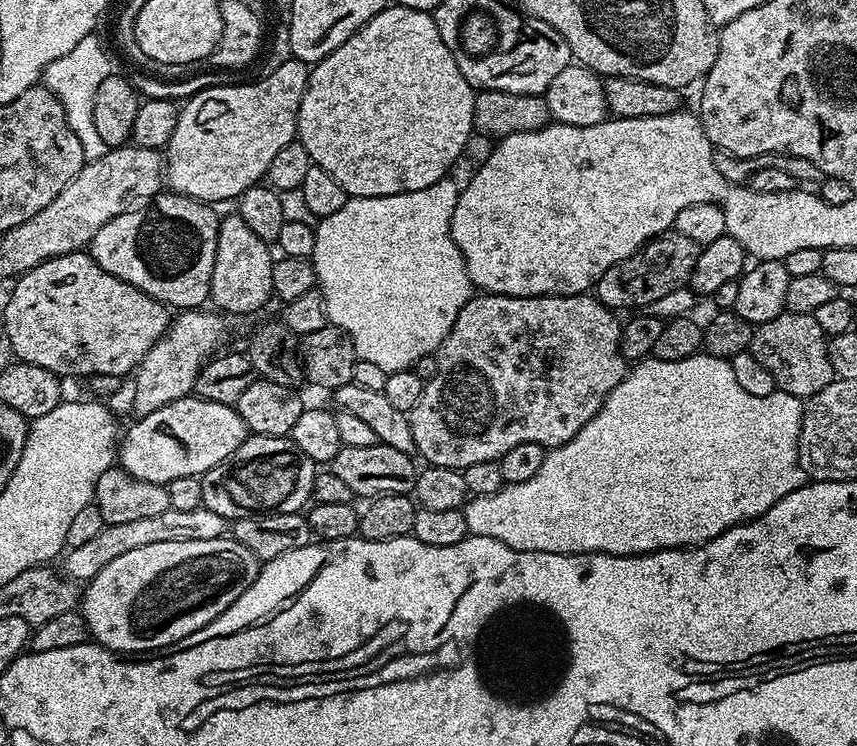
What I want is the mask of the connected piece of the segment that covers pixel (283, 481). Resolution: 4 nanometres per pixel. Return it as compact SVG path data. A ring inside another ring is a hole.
M252 434L230 458L218 462L218 466L200 477L204 507L222 514L229 522L240 520L245 514L300 512L312 500L317 471L314 461L306 458L288 436Z

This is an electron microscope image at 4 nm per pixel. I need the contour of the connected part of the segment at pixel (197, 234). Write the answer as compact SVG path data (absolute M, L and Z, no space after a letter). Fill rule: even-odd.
M171 190L161 191L142 210L130 210L130 214L118 214L118 218L110 218L106 226L93 234L90 255L98 266L102 266L102 270L114 274L114 278L125 280L150 298L167 304L169 309L203 309L212 295L210 278L214 274L214 254L218 250L221 217L216 216L216 211L213 205L202 200L195 200Z

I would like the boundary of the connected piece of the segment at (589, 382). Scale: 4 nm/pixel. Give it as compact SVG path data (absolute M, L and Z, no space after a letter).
M476 294L462 306L454 326L443 342L441 342L436 357L436 373L434 378L426 381L422 390L422 398L418 398L418 406L410 414L414 446L419 459L428 466L442 466L462 470L466 466L474 466L474 462L500 461L506 450L514 450L514 446L522 446L522 442L534 442L542 445L545 450L557 448L560 444L570 442L594 414L606 402L608 395L622 382L630 371L629 361L620 352L621 321L616 321L617 313L607 308L595 295L582 296L494 296L491 294Z

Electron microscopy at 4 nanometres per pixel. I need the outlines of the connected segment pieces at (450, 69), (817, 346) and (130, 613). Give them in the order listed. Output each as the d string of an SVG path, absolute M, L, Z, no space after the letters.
M389 6L382 9L366 26L359 28L338 50L334 50L326 58L319 60L309 71L308 85L302 94L302 106L298 110L296 135L298 143L306 146L306 154L310 154L315 167L326 170L342 190L346 190L349 198L354 196L389 196L390 194L406 194L414 190L426 190L426 186L434 186L434 182L445 179L448 172L456 164L456 159L464 152L468 139L474 136L472 123L474 122L474 98L477 89L458 70L458 62L454 62L454 54L442 42L442 34L438 34L436 17L431 12L419 12L399 6Z
M785 310L770 322L755 325L752 330L751 354L774 374L774 382L779 391L807 398L818 394L818 390L831 384L834 373L828 357L829 337L825 336L822 326L809 313Z
M231 535L210 538L206 542L153 542L138 550L129 550L122 558L114 558L110 566L102 570L94 579L87 581L78 611L83 616L87 635L103 648L121 654L147 654L161 648L171 648L182 638L202 630L218 614L222 614L258 578L262 562L254 550L246 550L242 542L233 540Z

